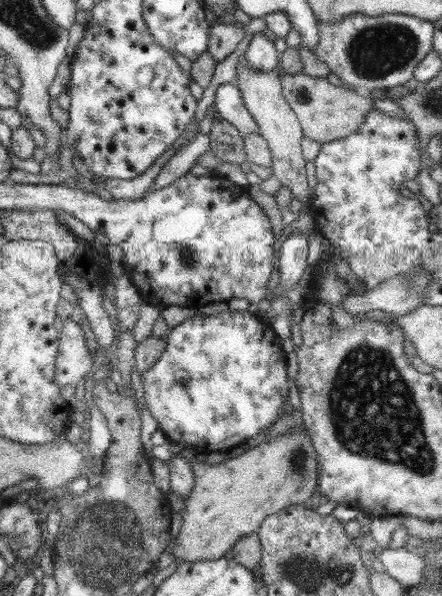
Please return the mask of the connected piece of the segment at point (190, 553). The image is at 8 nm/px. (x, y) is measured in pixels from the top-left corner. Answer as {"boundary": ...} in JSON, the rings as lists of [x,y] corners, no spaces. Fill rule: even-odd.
{"boundary":[[[304,424],[292,435],[269,436],[253,449],[234,451],[220,464],[199,462],[195,453],[194,449],[184,448],[181,454],[189,460],[195,485],[186,498],[180,532],[168,544],[172,555],[183,562],[227,556],[240,539],[257,533],[267,515],[280,513],[292,504],[303,504],[316,492],[320,473],[317,452]]]}

